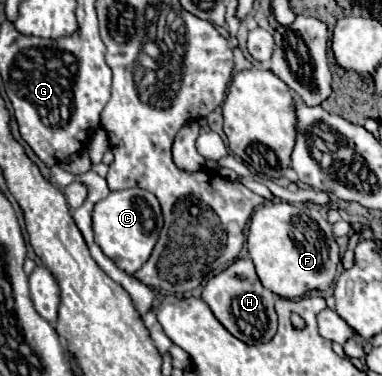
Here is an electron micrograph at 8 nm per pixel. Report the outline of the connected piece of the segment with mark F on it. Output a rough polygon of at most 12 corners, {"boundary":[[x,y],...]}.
{"boundary":[[320,209],[252,213],[246,247],[284,299],[328,289],[340,263]]}

